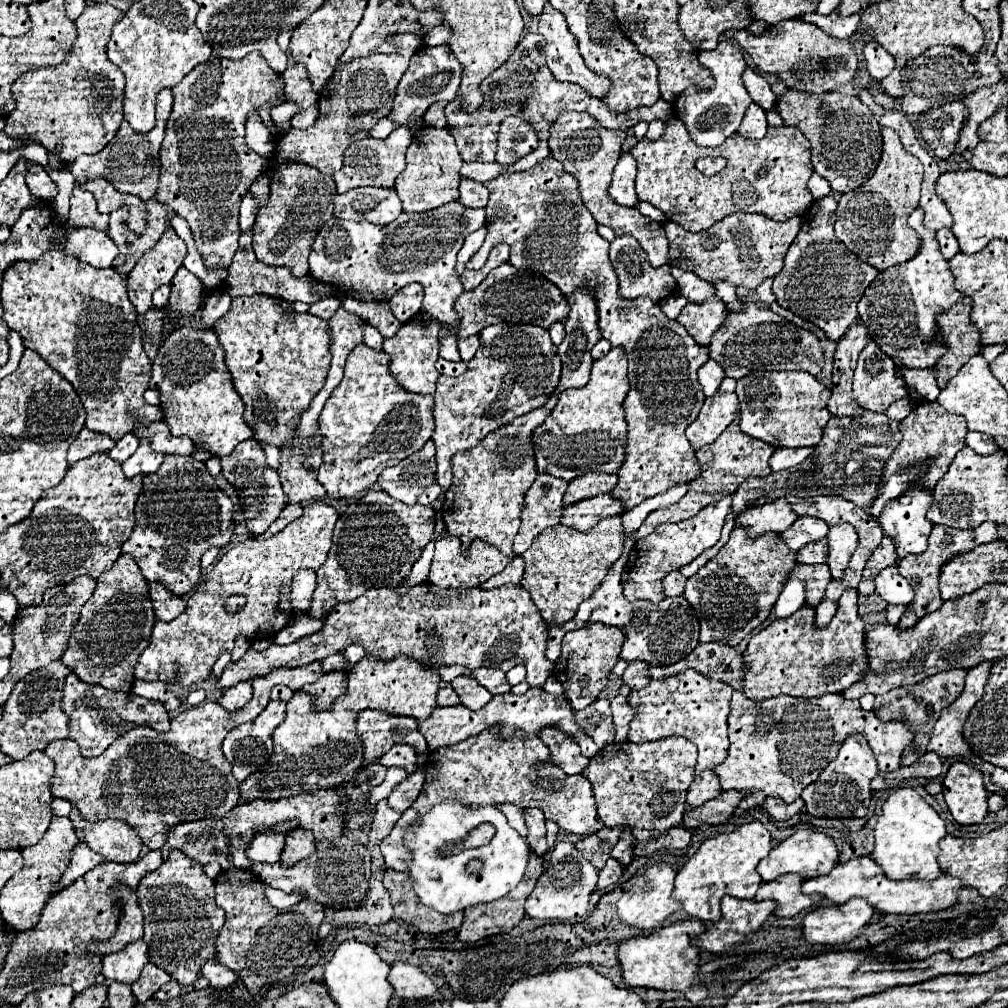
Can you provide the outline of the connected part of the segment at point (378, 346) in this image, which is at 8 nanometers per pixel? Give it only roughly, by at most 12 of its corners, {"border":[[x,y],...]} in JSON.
{"border":[[364,322],[364,344],[382,350],[382,336]]}

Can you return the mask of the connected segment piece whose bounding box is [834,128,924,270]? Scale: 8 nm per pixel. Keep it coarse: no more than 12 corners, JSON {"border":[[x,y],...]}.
{"border":[[882,128],[874,176],[842,194],[836,236],[886,270],[912,260],[920,236],[922,162]]}

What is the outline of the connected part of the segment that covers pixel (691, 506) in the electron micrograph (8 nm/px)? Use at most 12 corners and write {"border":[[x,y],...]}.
{"border":[[732,422],[700,448],[688,494],[648,514],[634,540],[768,476],[774,448]]}

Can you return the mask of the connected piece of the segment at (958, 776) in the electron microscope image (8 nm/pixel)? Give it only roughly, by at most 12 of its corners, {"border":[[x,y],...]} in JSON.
{"border":[[954,762],[944,800],[962,826],[988,814],[982,772]]}

